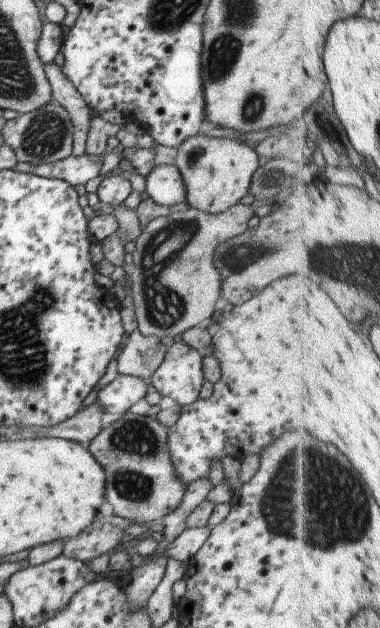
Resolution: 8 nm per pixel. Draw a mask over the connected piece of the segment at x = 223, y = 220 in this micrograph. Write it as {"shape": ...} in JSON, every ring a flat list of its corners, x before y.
{"shape":[[234,204,222,213,202,213,194,207,187,207,185,211,170,211,164,217,150,220,144,229,134,239,134,252,129,257,128,275,134,317,138,324,138,331,144,337,171,337,180,335,187,328,203,326,211,318,220,302,220,273,214,269,212,257,214,249,227,239,235,238,248,228,248,219,253,215,249,205]]}

